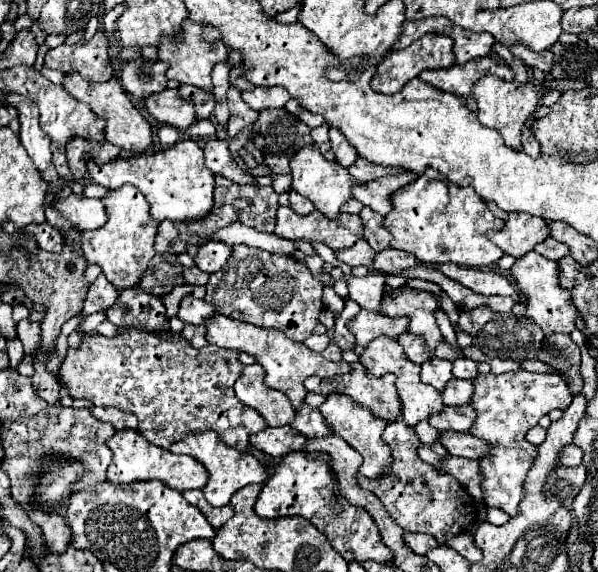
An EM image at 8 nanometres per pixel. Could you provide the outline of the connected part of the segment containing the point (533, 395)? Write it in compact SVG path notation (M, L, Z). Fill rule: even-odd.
M501 373L501 375L477 375L473 379L475 391L471 395L471 407L475 409L477 417L471 425L469 433L473 437L485 439L489 443L487 457L479 459L481 471L481 487L483 487L483 501L487 507L503 509L509 515L519 513L519 503L523 499L523 483L525 477L537 457L537 447L525 441L525 433L539 423L543 415L553 409L567 409L573 401L567 385L559 375L547 373Z

